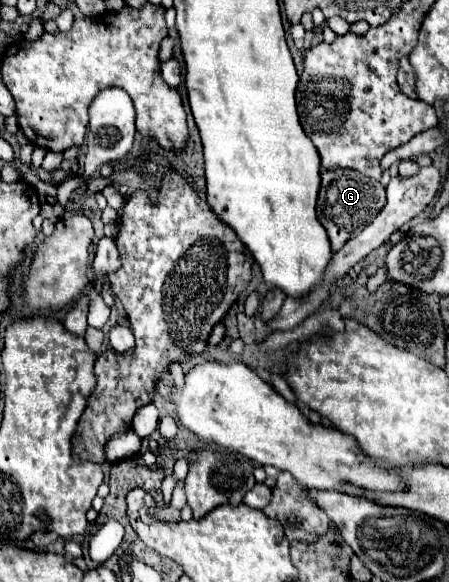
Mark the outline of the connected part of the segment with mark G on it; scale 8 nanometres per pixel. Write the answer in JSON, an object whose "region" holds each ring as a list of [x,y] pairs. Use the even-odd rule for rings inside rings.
{"region":[[[347,168],[321,172],[317,218],[327,230],[331,252],[337,252],[363,226],[373,222],[373,218],[383,210],[383,206],[385,206],[385,186],[379,180],[367,178],[365,174],[359,174],[357,170],[347,170]]]}

